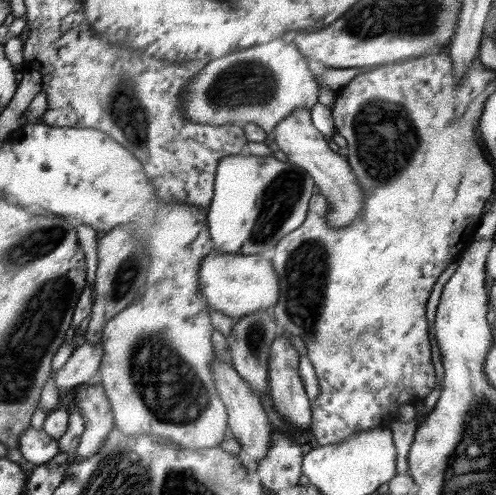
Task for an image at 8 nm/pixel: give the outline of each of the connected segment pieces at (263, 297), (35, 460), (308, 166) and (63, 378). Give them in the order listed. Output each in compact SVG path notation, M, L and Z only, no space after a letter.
M212 250L200 264L200 291L206 296L210 308L238 320L274 307L280 296L280 285L271 260L261 254L240 256Z
M28 428L19 437L21 458L29 463L40 465L50 461L58 452L58 440L47 436L42 429Z
M306 107L294 109L284 119L278 121L272 133L274 134L273 142L276 142L280 150L288 155L289 162L309 172L320 194L328 199L330 210L326 219L330 227L344 227L354 218L360 217L364 208L364 196L356 182L352 166L347 158L329 148L324 135L312 124L310 109Z
M86 341L82 346L76 347L64 366L53 374L58 395L67 395L78 386L97 379L102 353L102 344L90 344Z

